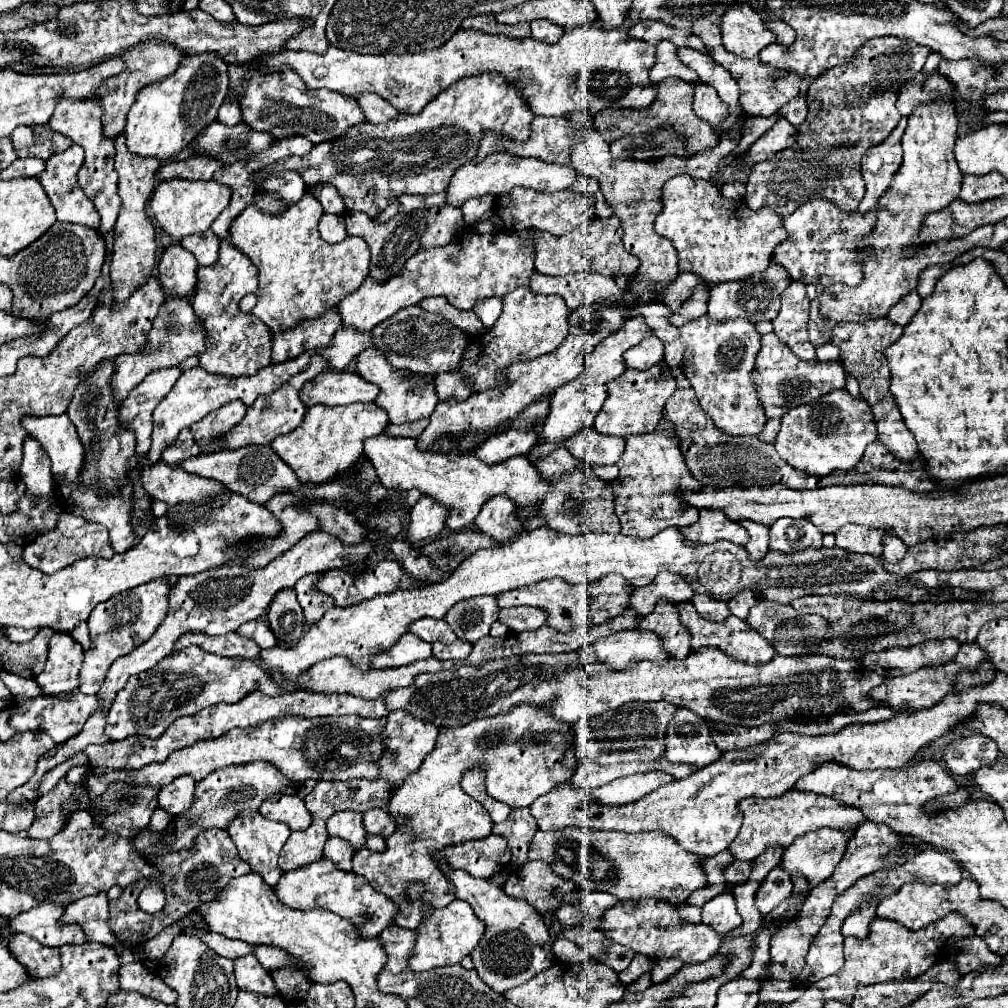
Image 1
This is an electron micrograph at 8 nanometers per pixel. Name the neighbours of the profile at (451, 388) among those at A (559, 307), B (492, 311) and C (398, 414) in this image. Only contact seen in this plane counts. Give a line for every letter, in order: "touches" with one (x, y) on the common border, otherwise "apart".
A: touches (467, 379)
B: apart
C: touches (435, 388)

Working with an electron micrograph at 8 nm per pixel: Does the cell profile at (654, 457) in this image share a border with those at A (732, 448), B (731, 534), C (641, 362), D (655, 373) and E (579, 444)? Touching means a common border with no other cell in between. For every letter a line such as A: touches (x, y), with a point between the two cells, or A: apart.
A: touches (679, 441)
B: touches (691, 523)
C: apart
D: touches (648, 432)
E: touches (622, 452)

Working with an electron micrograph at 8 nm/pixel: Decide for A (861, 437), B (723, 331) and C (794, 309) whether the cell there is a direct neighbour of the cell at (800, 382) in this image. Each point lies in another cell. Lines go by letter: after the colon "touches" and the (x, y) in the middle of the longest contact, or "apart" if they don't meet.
A: touches (812, 401)
B: touches (754, 384)
C: touches (792, 351)

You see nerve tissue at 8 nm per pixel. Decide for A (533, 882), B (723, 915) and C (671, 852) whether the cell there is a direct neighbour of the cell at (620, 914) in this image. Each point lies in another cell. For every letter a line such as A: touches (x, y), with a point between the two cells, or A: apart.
A: apart
B: touches (712, 929)
C: touches (649, 894)

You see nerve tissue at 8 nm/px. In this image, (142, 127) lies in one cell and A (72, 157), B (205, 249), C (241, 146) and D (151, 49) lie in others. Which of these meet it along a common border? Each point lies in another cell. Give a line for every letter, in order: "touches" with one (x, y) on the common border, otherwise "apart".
A: apart
B: apart
C: touches (206, 128)
D: touches (146, 88)

